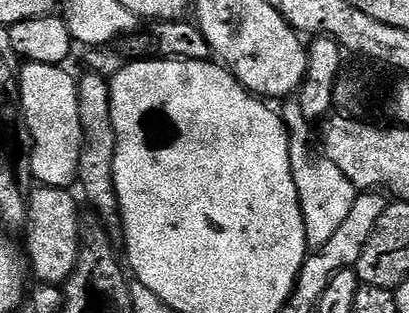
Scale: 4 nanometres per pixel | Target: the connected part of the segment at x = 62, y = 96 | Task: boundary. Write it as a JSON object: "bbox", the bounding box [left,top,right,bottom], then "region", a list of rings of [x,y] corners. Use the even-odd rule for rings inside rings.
{"bbox":[18,62,82,188],"region":[[[26,62],[23,66],[18,83],[33,149],[33,178],[45,187],[72,188],[76,184],[79,157],[82,156],[77,79],[58,64]]]}

